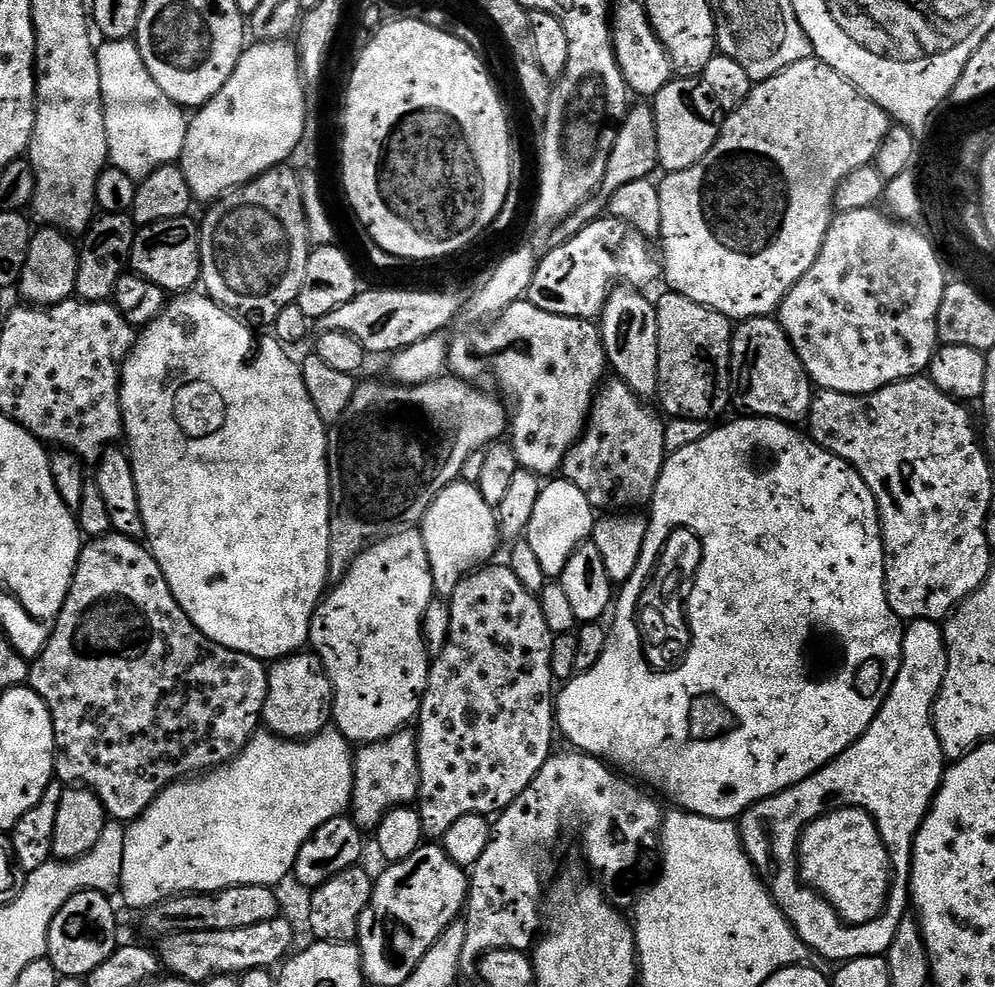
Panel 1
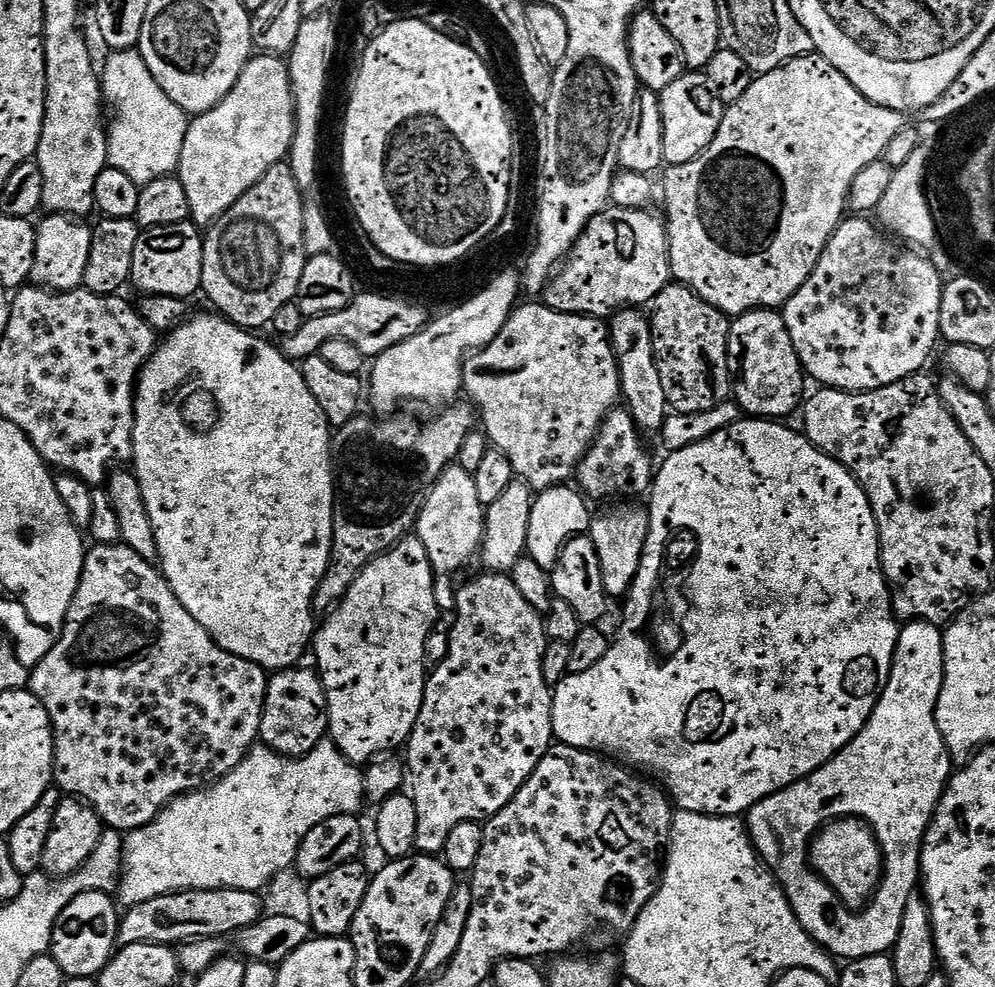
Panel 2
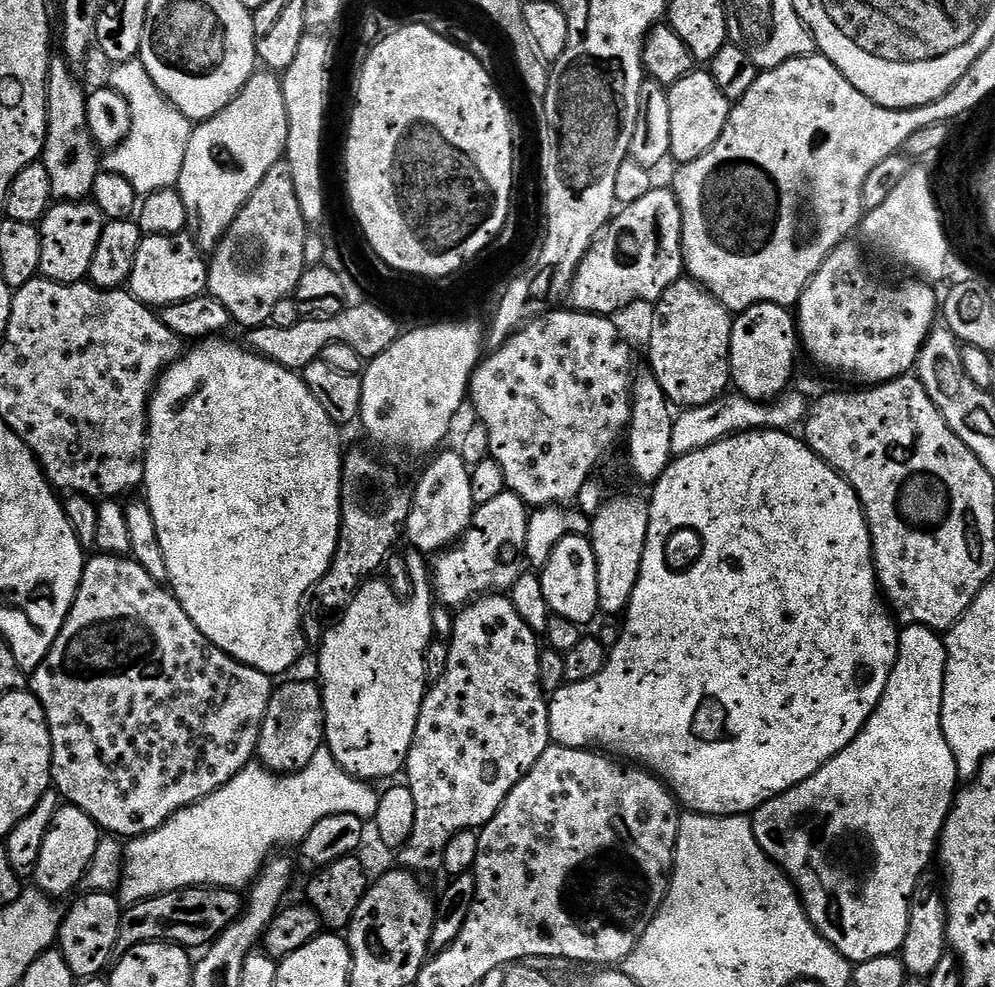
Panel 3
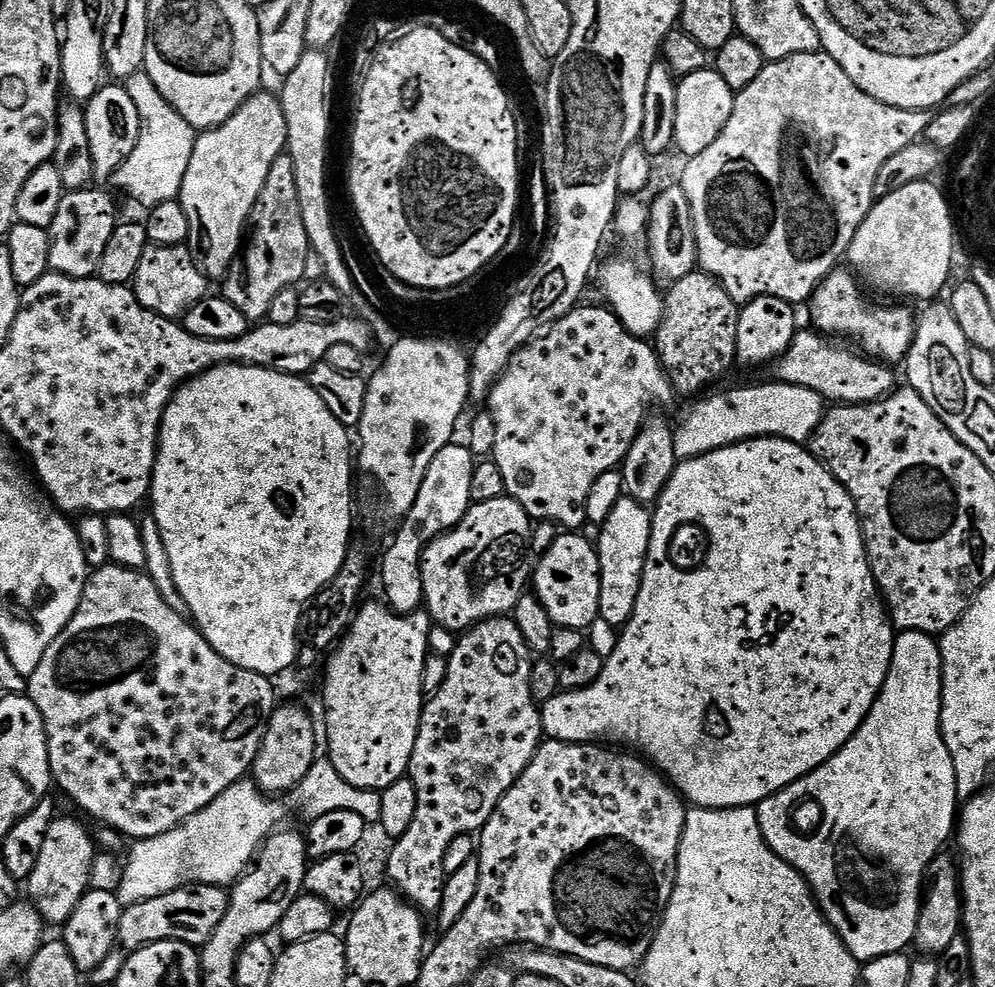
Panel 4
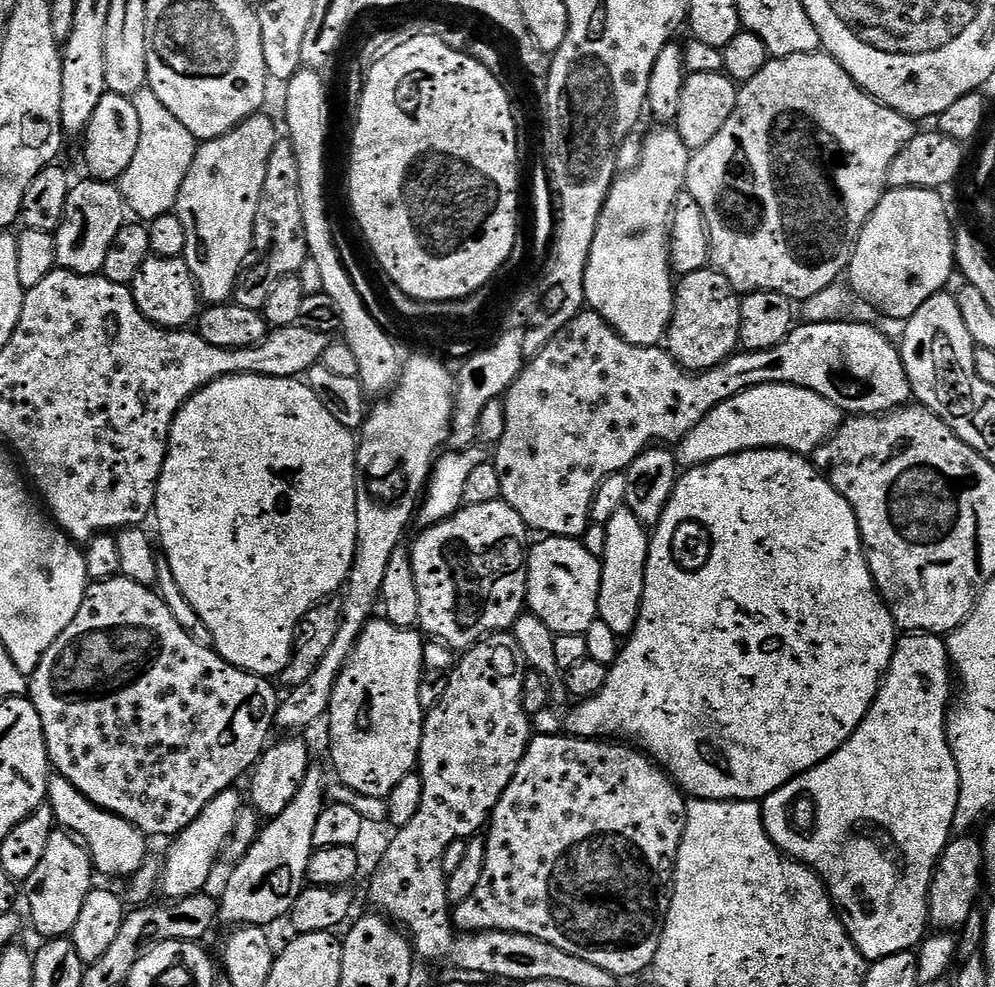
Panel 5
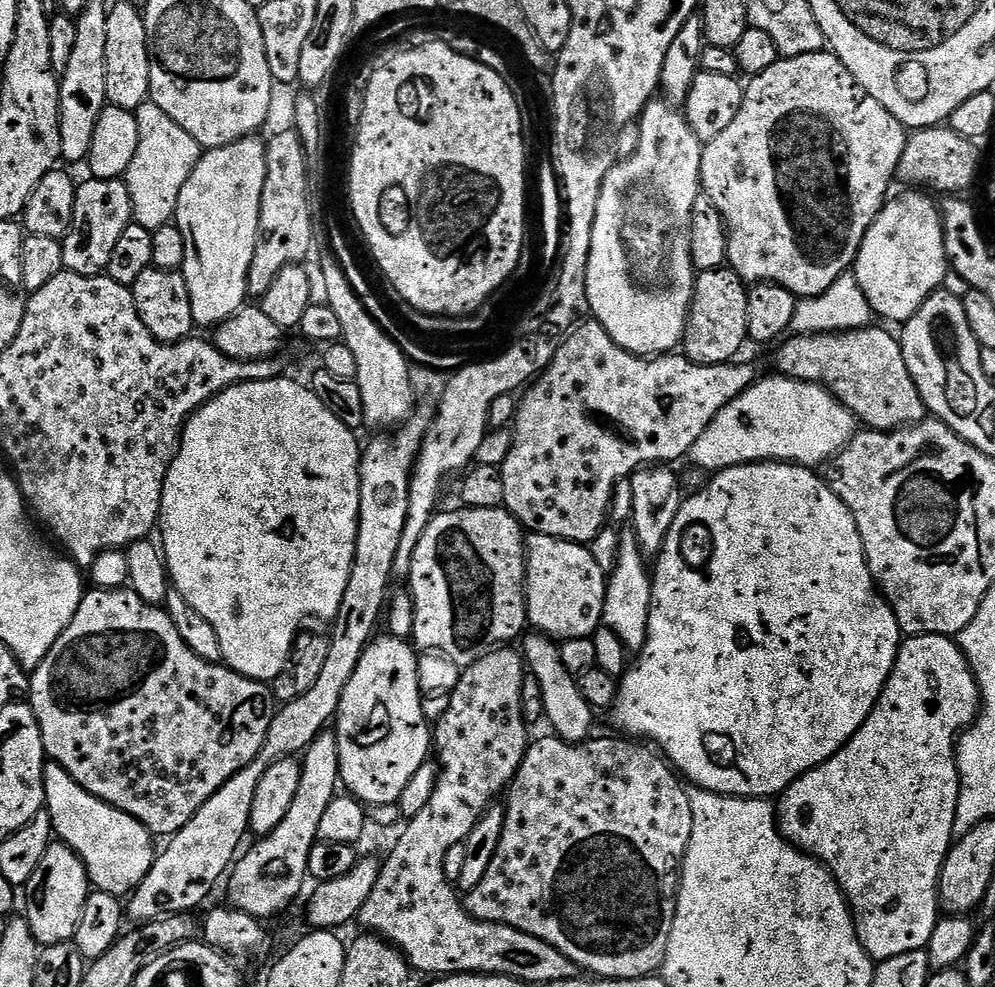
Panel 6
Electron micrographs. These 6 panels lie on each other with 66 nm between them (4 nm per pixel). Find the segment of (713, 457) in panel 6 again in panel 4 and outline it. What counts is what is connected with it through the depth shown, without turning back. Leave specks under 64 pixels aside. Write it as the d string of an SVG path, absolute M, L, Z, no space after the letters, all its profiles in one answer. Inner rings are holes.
M771 383L760 384L757 388L732 388L729 392L720 392L694 405L692 413L674 428L674 454L677 461L710 454L719 448L763 436L777 436L795 444L807 445L824 417L824 397L814 390Z

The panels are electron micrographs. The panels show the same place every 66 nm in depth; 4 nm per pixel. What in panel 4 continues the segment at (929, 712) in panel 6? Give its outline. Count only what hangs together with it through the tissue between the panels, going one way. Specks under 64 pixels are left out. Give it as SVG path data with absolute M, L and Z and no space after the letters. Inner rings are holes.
M900 632L892 641L892 661L886 674L886 682L882 686L880 696L874 706L866 714L866 718L858 726L858 730L842 747L822 766L818 766L810 774L803 776L798 782L786 786L781 792L775 792L756 808L756 817L762 830L762 838L790 866L794 866L806 878L806 882L816 895L816 902L824 912L830 926L842 938L842 942L861 962L877 960L886 954L904 952L915 941L918 930L918 914L922 903L922 889L926 883L928 863L941 855L944 843L953 839L954 829L958 824L958 797L956 779L954 778L954 762L950 758L950 750L946 750L946 742L940 729L942 714L942 654L939 643L926 632Z

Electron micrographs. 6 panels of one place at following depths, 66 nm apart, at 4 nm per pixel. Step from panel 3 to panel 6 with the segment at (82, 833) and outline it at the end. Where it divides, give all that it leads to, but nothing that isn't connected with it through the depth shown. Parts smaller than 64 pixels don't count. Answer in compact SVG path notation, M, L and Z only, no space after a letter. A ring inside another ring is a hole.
M63 842L49 844L46 854L42 854L42 862L38 862L38 870L30 874L28 883L22 889L22 915L28 921L37 945L75 941L78 922L89 895L88 871L76 851Z

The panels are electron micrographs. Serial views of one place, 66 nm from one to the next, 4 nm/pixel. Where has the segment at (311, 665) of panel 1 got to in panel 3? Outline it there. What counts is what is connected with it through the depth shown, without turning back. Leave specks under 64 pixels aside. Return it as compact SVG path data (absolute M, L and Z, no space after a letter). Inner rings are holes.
M292 680L273 691L270 702L266 706L264 721L260 723L260 741L256 744L256 756L259 763L269 772L287 774L302 770L318 754L324 744L324 698L315 683L308 680Z

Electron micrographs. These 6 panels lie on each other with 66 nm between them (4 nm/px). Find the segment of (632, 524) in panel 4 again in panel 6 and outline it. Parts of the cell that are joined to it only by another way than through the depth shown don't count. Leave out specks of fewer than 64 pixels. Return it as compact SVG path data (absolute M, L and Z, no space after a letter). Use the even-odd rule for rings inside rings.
M631 530L623 531L620 535L619 550L617 552L617 562L614 569L611 570L607 579L607 592L603 600L603 625L624 644L627 651L639 653L644 648L646 638L648 637L649 606L652 604L651 577L646 564L645 557L637 546L637 538Z

